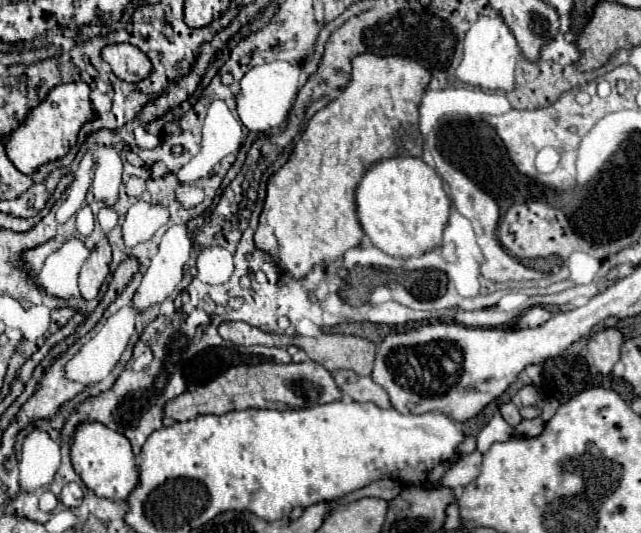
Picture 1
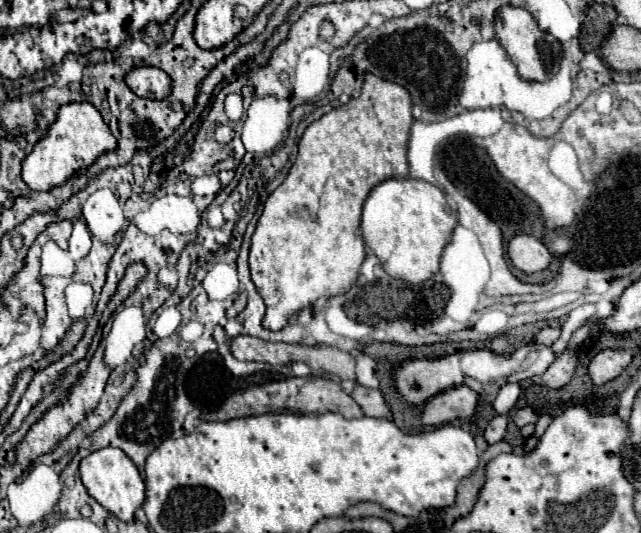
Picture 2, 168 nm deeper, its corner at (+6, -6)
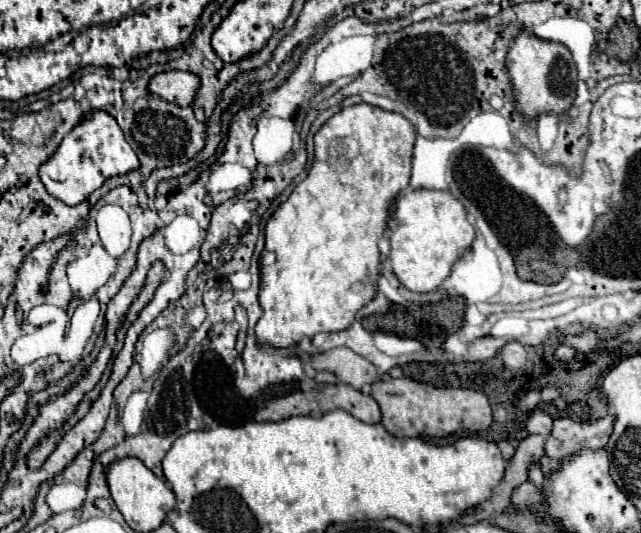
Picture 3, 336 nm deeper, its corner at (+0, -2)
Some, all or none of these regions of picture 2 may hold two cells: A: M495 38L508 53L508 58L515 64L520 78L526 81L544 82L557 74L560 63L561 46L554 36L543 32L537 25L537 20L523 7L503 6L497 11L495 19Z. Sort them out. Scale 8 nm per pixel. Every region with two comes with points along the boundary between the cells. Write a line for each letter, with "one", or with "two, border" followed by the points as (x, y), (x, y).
A: one

